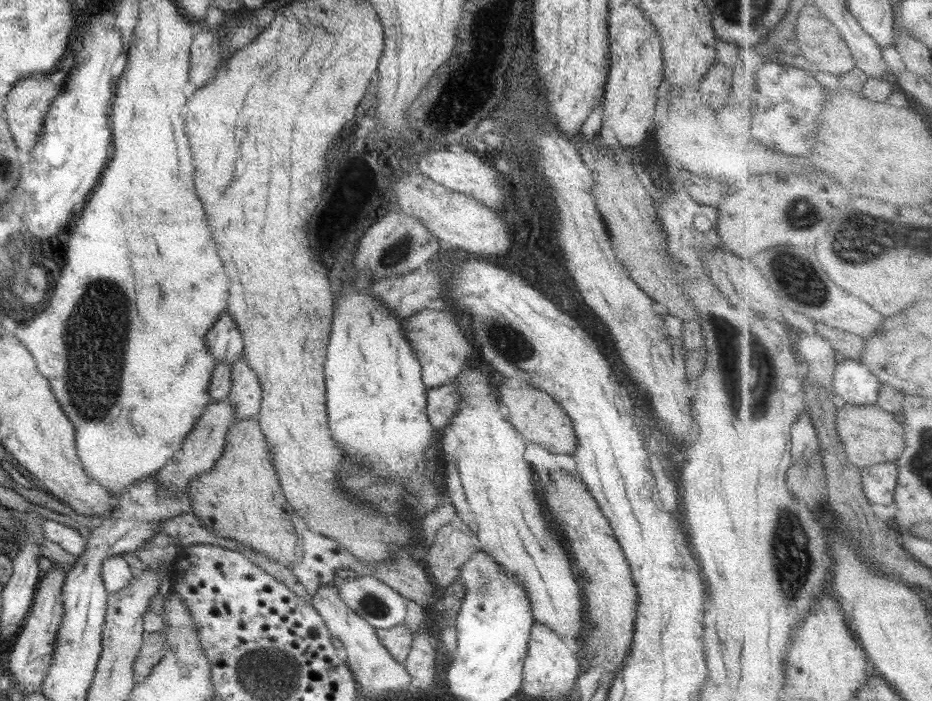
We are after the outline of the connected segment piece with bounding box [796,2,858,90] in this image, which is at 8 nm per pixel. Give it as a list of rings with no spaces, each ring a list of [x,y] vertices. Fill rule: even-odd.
[[[809,3],[803,9],[798,23],[798,44],[803,56],[814,63],[819,70],[816,78],[828,89],[835,89],[840,85],[839,77],[848,74],[858,67],[852,49],[834,21],[826,16],[823,10],[815,3]]]

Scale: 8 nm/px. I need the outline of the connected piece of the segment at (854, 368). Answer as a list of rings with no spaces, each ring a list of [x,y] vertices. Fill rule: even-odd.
[[[845,359],[839,363],[834,392],[841,402],[854,405],[878,405],[883,382],[866,364],[858,359]]]

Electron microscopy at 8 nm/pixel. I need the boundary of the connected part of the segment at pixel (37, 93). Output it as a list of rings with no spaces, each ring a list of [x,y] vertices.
[[[23,78],[15,83],[12,90],[6,95],[4,117],[7,120],[8,130],[11,132],[16,146],[20,151],[34,147],[43,133],[45,116],[50,108],[50,103],[54,97],[59,95],[63,89],[60,85],[50,84],[48,80],[36,80],[36,78]]]

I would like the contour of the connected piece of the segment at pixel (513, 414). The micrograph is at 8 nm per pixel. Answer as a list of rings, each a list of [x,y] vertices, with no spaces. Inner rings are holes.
[[[515,377],[502,378],[499,389],[500,402],[508,408],[507,419],[526,442],[539,444],[552,454],[572,454],[575,451],[577,440],[572,419],[554,399]]]

